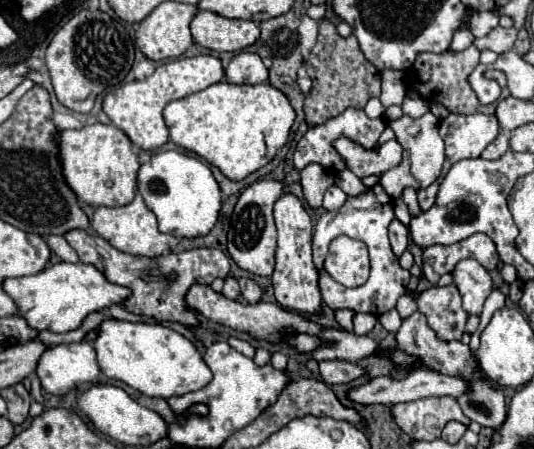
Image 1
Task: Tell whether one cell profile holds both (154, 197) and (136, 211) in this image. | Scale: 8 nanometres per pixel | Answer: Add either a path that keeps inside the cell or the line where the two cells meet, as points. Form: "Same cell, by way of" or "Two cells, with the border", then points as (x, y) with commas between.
Two cells, with the border (137, 192), (143, 197), (149, 210), (157, 217), (159, 230), (167, 234), (173, 234), (173, 236), (180, 239)

